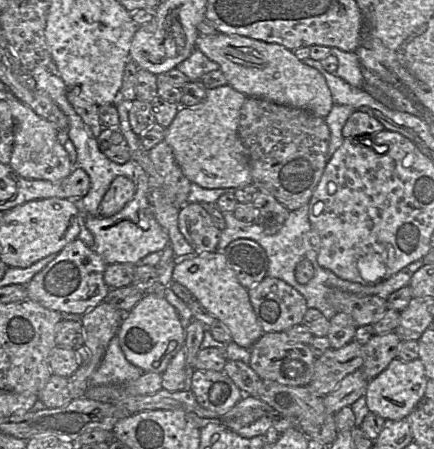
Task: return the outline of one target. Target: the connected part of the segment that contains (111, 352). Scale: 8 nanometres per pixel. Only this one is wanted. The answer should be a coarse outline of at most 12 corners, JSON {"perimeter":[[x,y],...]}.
{"perimeter":[[117,336],[90,386],[124,385],[145,373],[125,357]]}

